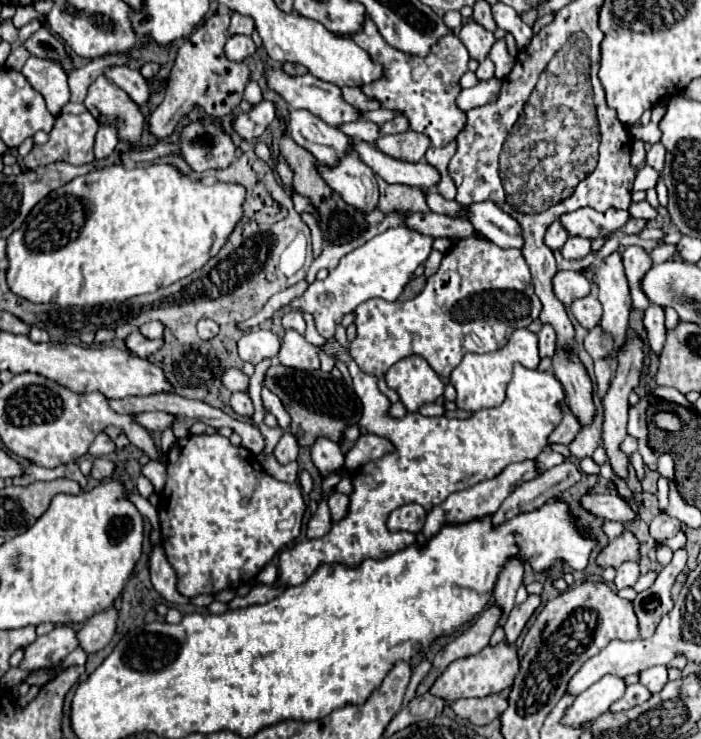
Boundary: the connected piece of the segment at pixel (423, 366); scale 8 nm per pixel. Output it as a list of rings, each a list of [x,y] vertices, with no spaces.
[[[417,354],[393,364],[385,374],[385,382],[389,388],[397,390],[409,412],[417,412],[419,406],[435,402],[435,398],[443,394],[445,386],[429,362]]]

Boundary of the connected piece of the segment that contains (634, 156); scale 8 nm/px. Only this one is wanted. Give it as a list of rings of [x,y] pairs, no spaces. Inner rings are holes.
[[[635,140],[633,148],[631,148],[631,160],[633,166],[641,166],[645,162],[645,148],[643,148],[643,140]]]

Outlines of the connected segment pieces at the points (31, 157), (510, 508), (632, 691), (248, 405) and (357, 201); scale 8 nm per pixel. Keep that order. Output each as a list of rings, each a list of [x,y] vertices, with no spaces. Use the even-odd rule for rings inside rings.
[[[59,114],[55,118],[55,126],[53,130],[49,132],[49,140],[47,144],[35,144],[33,150],[23,158],[25,166],[29,170],[35,170],[37,166],[47,166],[51,162],[69,162],[73,166],[83,166],[83,164],[89,164],[93,162],[93,142],[95,142],[95,134],[97,134],[97,128],[99,128],[99,122],[89,114]]]
[[[565,460],[559,466],[553,466],[539,478],[533,478],[521,484],[521,488],[517,488],[515,492],[511,492],[503,500],[501,508],[491,516],[493,524],[503,524],[505,520],[519,516],[521,512],[533,512],[541,508],[541,504],[549,502],[551,498],[559,496],[563,490],[577,484],[579,478],[581,478],[579,468],[569,460]]]
[[[631,684],[631,686],[627,686],[627,690],[625,690],[625,694],[611,706],[611,710],[613,712],[621,712],[621,710],[629,710],[629,708],[633,708],[633,706],[637,706],[637,704],[643,704],[645,700],[649,700],[649,696],[651,696],[651,692],[643,686],[643,684]]]
[[[235,392],[231,396],[231,408],[235,410],[235,414],[239,414],[243,418],[251,418],[253,416],[253,402],[245,392]]]
[[[345,152],[337,166],[317,164],[325,182],[351,206],[359,208],[363,214],[375,210],[379,202],[379,190],[375,172],[359,160],[355,152]]]

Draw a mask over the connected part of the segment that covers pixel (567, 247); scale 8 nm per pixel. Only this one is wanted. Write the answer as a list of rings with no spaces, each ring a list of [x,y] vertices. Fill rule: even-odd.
[[[579,236],[569,238],[569,240],[563,244],[563,248],[561,248],[561,254],[563,254],[563,258],[567,258],[567,260],[583,258],[583,256],[587,256],[589,252],[591,252],[591,240],[579,238]]]

